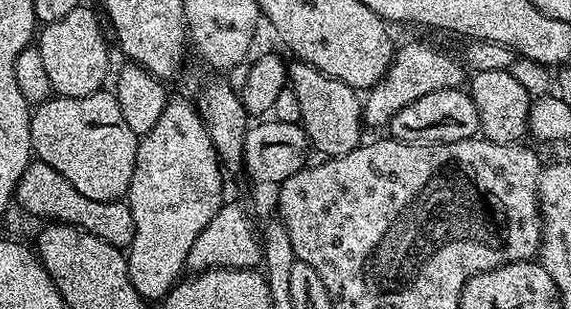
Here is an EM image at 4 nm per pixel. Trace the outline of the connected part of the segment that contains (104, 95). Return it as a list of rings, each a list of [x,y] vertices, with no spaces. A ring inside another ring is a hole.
[[[113,90],[93,91],[90,95],[75,99],[51,97],[37,104],[30,112],[30,132],[33,154],[41,162],[52,165],[52,169],[56,169],[56,173],[60,173],[72,189],[84,193],[84,197],[92,197],[92,201],[112,201],[122,199],[129,192],[139,136],[128,129],[128,121],[124,121],[124,113],[120,113],[120,101]]]

